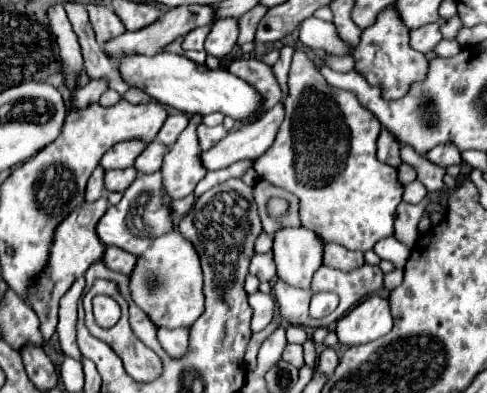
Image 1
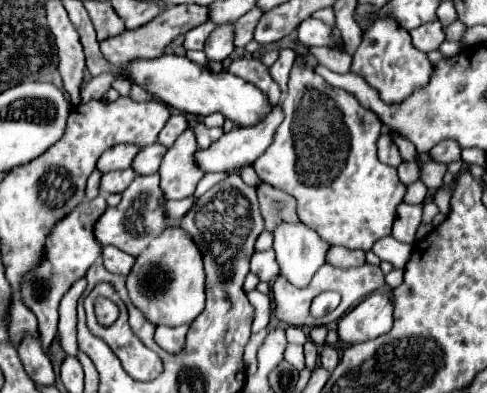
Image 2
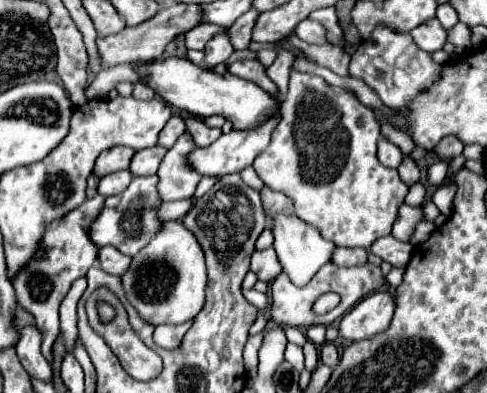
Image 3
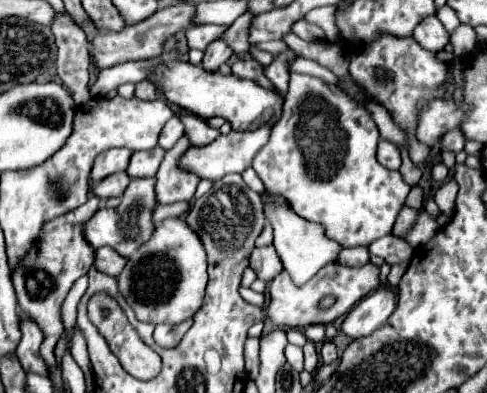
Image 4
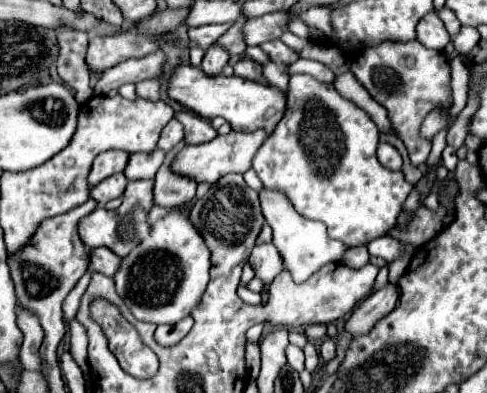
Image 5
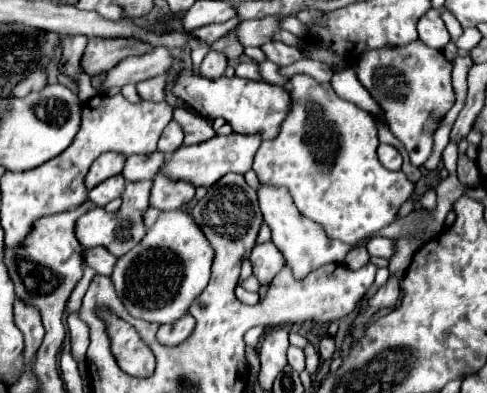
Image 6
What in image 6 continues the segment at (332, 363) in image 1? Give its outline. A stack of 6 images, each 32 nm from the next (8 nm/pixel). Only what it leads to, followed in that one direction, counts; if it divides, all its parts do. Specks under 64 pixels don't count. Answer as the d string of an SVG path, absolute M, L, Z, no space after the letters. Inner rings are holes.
M322 336L318 352L320 352L320 356L322 356L324 360L332 360L332 356L334 356L334 352L336 352L336 348L334 348L334 338Z

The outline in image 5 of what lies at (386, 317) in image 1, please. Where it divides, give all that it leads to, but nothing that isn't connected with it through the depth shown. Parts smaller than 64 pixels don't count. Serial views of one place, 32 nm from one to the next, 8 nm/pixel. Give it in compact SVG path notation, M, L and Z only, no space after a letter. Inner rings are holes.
M394 284L376 290L354 308L354 312L344 324L344 330L352 336L368 334L382 318L386 318L396 308L396 302L398 302L398 288Z

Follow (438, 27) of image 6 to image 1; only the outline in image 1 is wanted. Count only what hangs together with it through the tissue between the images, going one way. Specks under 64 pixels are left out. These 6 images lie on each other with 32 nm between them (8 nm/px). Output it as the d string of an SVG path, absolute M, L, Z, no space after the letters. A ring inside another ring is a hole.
M438 22L434 24L426 24L422 28L410 30L410 46L422 54L428 54L434 50L434 46L442 40L440 32L438 32Z

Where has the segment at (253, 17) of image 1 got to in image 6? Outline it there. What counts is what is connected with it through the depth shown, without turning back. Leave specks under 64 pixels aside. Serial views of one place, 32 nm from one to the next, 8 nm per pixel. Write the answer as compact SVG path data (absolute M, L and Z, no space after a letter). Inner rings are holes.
M236 28L230 30L226 36L222 36L220 40L216 40L216 44L212 44L212 48L224 52L230 60L242 56L242 52L244 52L244 46L240 44L240 40L238 40L238 36L236 36Z

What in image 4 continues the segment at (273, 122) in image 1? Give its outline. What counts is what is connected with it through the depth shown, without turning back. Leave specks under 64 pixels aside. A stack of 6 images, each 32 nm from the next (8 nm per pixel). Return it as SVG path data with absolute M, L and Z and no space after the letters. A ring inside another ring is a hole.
M264 124L256 130L250 130L250 132L236 132L232 130L230 134L226 136L218 136L212 144L204 146L204 148L198 148L198 146L192 146L180 160L180 166L188 172L194 172L198 174L200 178L208 178L208 180L220 180L222 176L226 174L232 174L232 172L244 172L254 156L266 146L268 138L270 138L270 132L272 132L272 124Z

